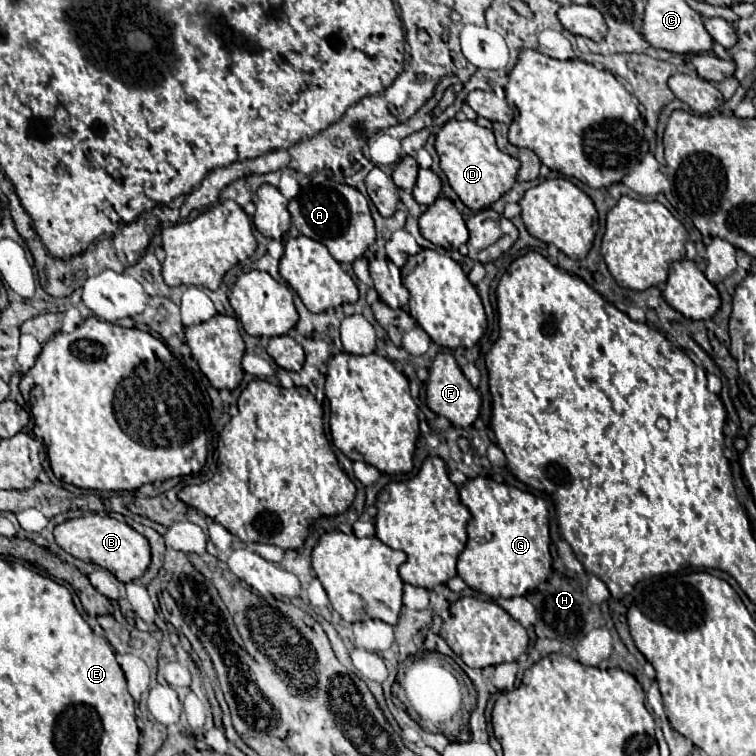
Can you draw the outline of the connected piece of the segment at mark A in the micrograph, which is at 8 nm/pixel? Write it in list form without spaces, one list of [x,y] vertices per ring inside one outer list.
[[[325,182],[315,192],[309,192],[309,186],[305,186],[289,202],[289,212],[299,232],[325,244],[337,262],[353,262],[361,258],[363,252],[375,242],[375,224],[369,212],[369,204],[365,196],[351,186]]]

